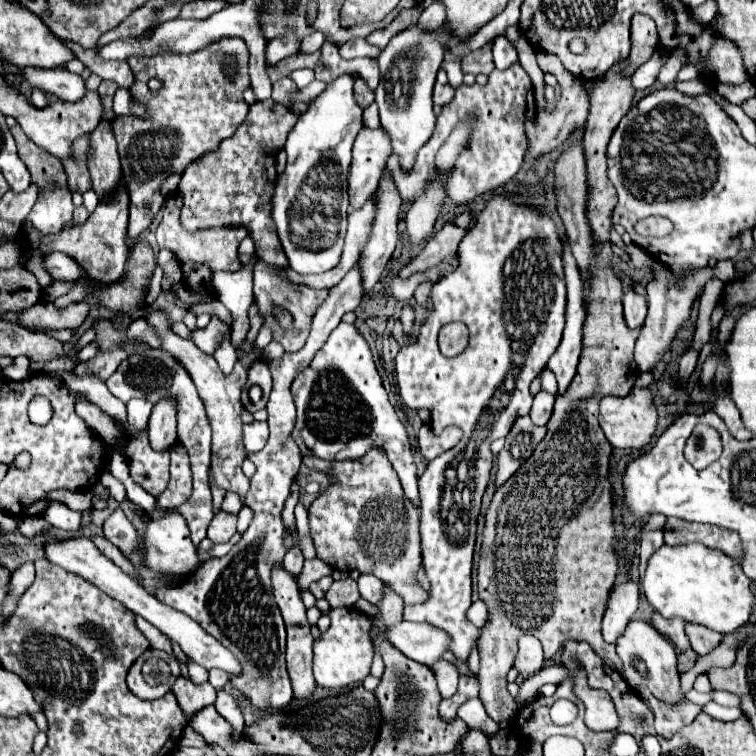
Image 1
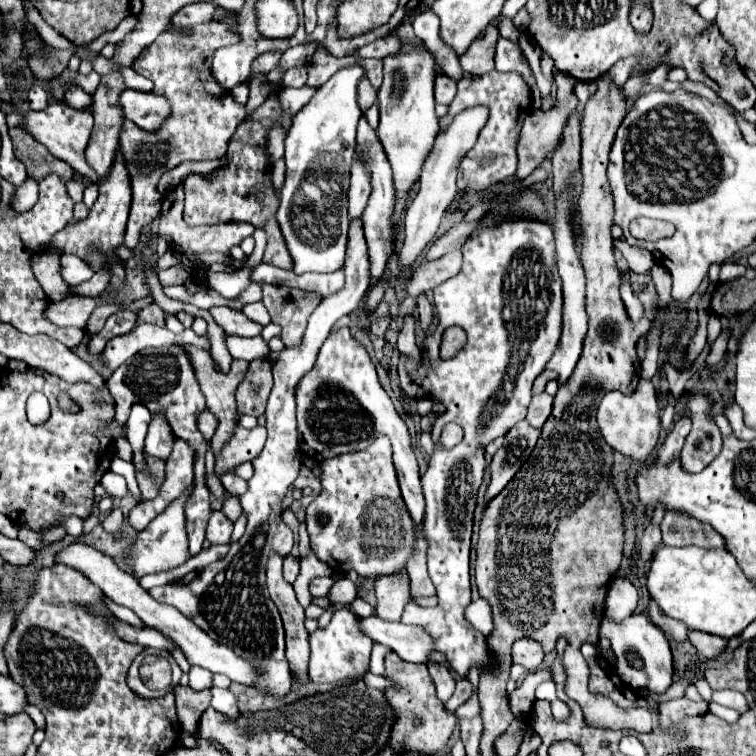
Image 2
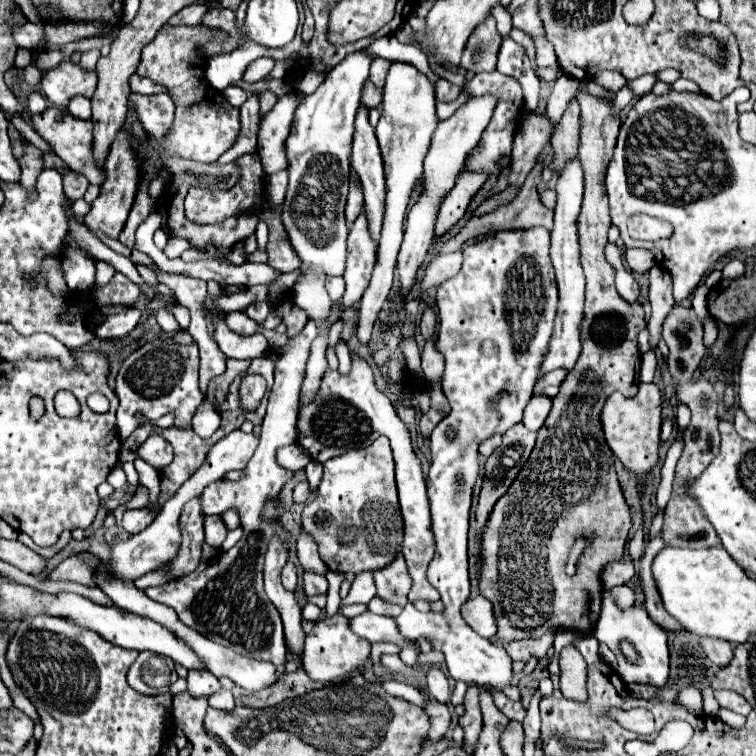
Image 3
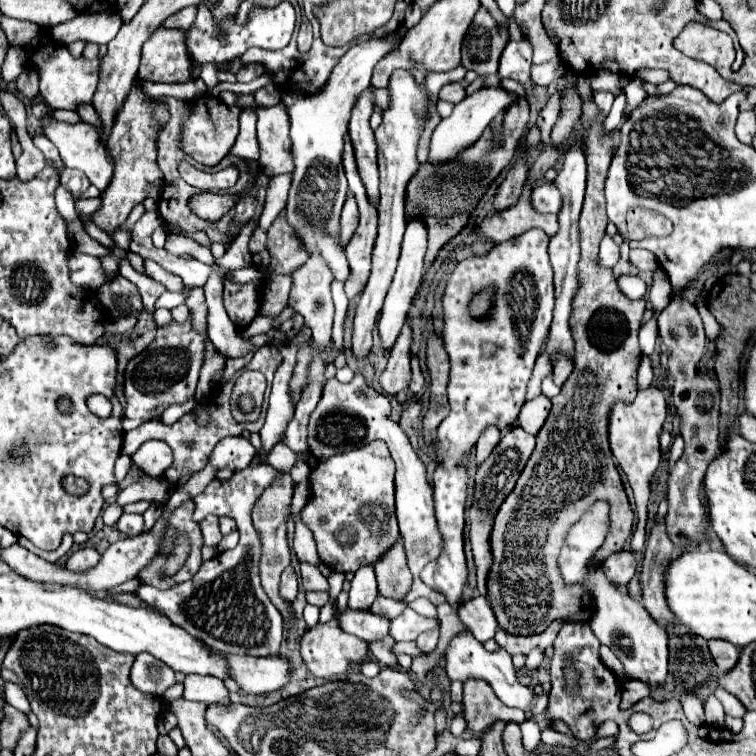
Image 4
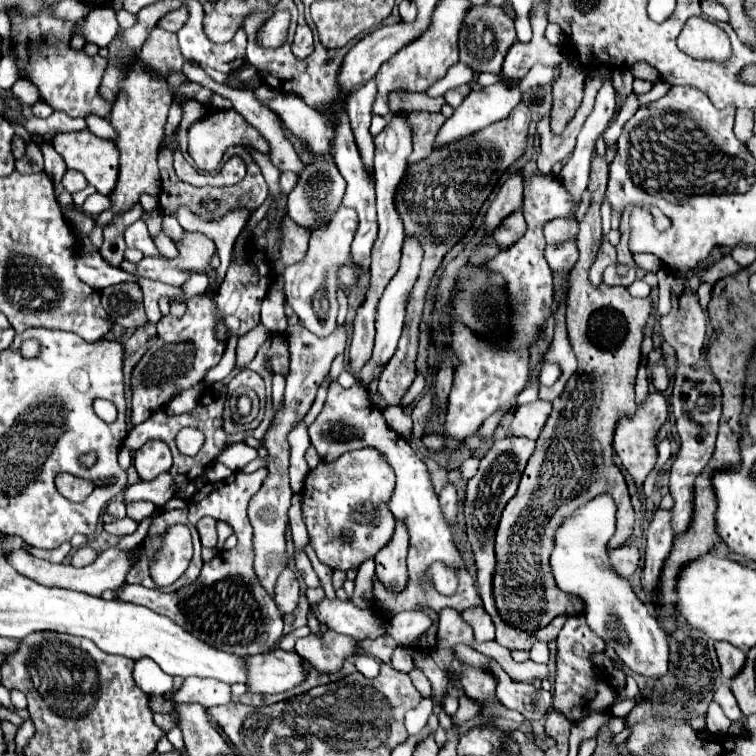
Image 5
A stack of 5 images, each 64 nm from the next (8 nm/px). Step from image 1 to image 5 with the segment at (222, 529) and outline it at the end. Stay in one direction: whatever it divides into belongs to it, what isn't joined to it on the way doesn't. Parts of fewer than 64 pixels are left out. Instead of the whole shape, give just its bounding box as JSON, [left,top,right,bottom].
[198,518,216,548]

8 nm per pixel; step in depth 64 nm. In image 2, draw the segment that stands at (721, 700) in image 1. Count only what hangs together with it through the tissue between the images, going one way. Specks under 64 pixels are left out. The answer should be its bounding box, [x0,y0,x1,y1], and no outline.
[712,690,750,714]

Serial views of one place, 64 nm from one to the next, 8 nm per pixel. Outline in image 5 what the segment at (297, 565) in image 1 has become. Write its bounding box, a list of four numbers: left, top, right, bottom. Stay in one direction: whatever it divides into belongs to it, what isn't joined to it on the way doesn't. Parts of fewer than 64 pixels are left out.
[274,568,300,616]

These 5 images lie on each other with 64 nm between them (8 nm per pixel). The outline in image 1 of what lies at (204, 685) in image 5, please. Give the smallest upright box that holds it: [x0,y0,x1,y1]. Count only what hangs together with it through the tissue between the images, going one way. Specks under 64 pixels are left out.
[188,662,208,684]

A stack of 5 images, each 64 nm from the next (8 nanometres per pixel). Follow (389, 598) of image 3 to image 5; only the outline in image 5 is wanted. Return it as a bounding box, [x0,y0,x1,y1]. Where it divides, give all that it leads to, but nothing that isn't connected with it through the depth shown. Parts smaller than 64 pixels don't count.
[376,520,408,592]

